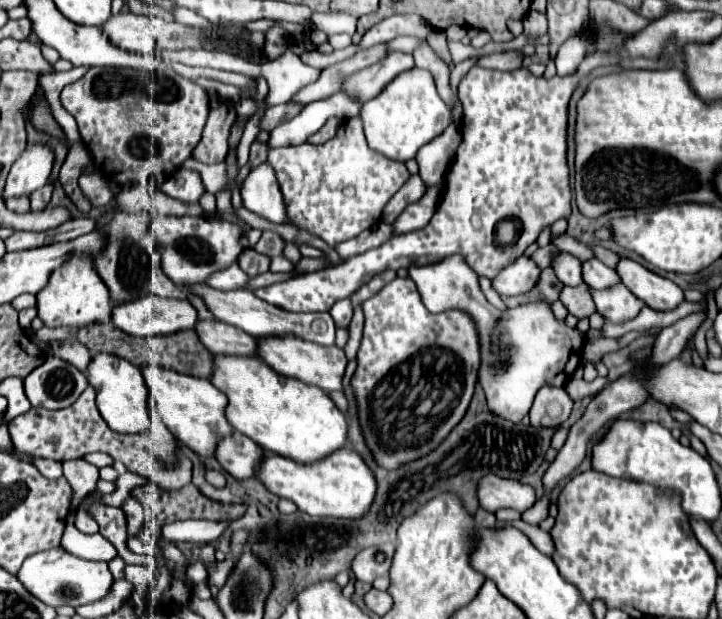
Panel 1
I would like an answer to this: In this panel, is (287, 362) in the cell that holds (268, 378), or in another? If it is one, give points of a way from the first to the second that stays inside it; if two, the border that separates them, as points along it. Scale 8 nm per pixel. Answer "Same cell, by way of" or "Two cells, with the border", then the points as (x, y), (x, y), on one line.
Two cells, with the border (259, 359), (266, 362), (275, 372), (282, 374), (282, 377), (292, 378), (294, 381), (302, 382), (302, 385), (316, 386), (318, 389), (329, 393)

